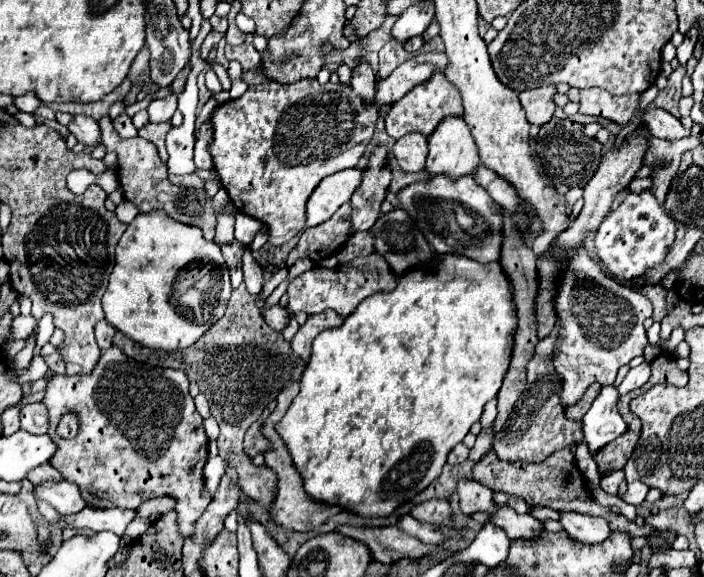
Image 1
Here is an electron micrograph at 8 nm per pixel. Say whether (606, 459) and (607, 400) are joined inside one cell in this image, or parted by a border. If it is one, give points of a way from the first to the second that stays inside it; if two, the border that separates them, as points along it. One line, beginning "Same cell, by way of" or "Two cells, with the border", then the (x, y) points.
Two cells, with the border (594, 457), (596, 453), (599, 453), (607, 444), (616, 440), (627, 429), (627, 425), (617, 408), (620, 395)

